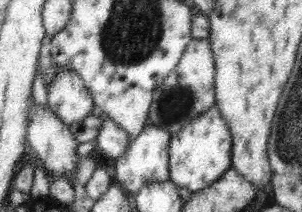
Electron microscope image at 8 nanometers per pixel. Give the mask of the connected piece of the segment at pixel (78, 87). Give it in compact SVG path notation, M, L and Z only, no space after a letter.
M61 66L49 83L47 101L53 113L68 126L91 114L95 104L83 79L69 67Z

